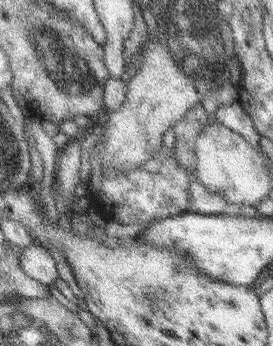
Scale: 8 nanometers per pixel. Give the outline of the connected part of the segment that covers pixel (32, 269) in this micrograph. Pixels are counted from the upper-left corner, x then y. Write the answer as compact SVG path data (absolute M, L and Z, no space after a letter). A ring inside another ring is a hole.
M33 242L17 255L19 269L29 278L45 286L51 286L57 280L55 263L40 243Z

